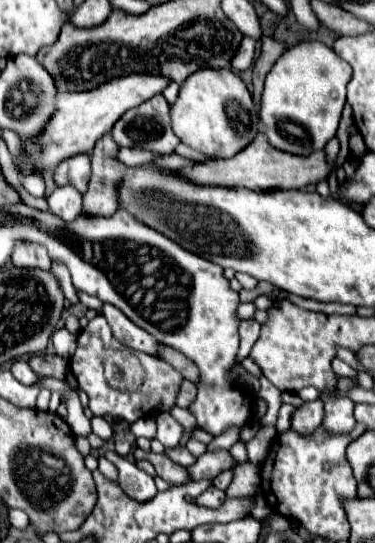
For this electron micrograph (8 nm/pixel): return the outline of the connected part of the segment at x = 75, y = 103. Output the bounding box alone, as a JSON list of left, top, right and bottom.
[23,73,171,169]

